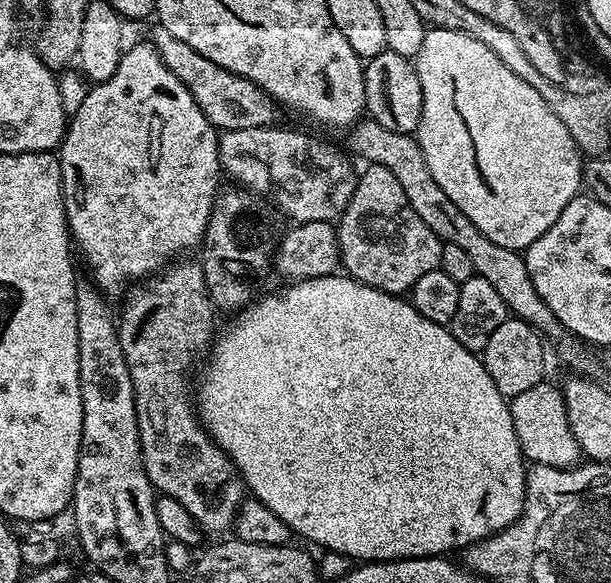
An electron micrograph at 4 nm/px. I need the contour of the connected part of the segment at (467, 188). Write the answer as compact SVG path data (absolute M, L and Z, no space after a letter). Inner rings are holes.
M427 27L424 34L424 43L420 46L417 57L413 61L413 66L418 71L420 90L422 91L422 113L420 114L416 139L420 150L424 154L424 162L428 162L428 170L432 170L432 178L436 178L436 186L440 186L440 190L444 190L444 194L448 194L450 201L488 239L496 242L496 246L504 246L515 250L524 250L528 246L532 246L532 242L536 242L536 238L540 238L540 234L544 234L544 230L548 230L548 226L552 226L552 222L556 222L556 218L560 218L560 210L564 210L564 206L568 206L568 202L572 202L583 187L584 156L579 151L576 142L573 141L572 134L568 132L563 122L556 118L551 106L540 98L540 94L532 86L524 82L519 75L514 74L492 50L484 46L483 42L478 42L468 33L462 33L456 29Z

